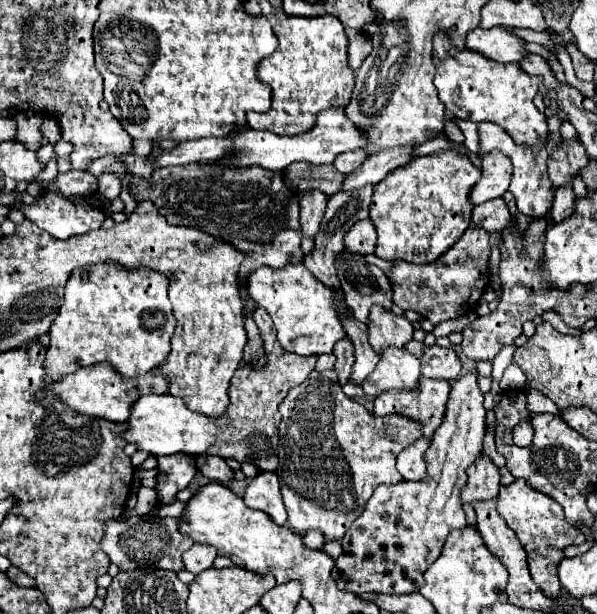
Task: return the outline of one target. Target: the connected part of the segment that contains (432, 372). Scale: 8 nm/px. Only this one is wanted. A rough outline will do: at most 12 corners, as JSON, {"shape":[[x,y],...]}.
{"shape":[[425,347],[421,365],[431,379],[455,379],[461,361],[451,347]]}

